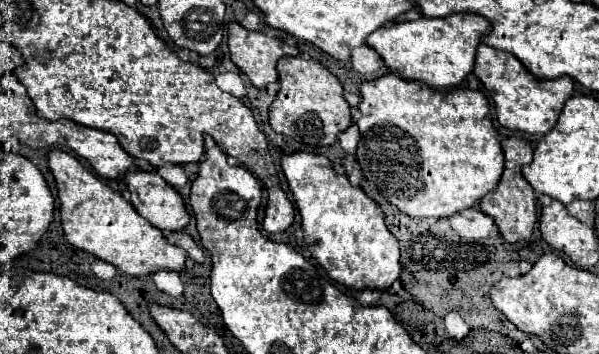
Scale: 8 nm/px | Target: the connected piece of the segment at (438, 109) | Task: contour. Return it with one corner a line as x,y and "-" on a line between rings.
387,74
361,84
361,118
357,120
361,142
357,162
363,176
381,188
383,196
413,218
449,218
455,212
475,208
485,194
497,188
505,158
493,128
491,106
479,90
433,90
421,82

